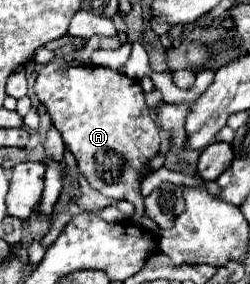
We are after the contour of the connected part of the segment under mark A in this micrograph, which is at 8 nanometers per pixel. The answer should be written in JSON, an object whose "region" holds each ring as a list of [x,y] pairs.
{"region":[[[48,62],[38,74],[36,94],[40,102],[46,104],[56,130],[62,134],[64,144],[76,156],[78,168],[90,186],[112,200],[132,202],[136,206],[132,220],[140,222],[144,214],[144,196],[140,192],[142,174],[150,170],[152,158],[160,152],[160,132],[158,126],[154,126],[154,118],[150,118],[150,108],[144,102],[144,90],[140,82],[102,66],[60,66],[56,62]]]}

